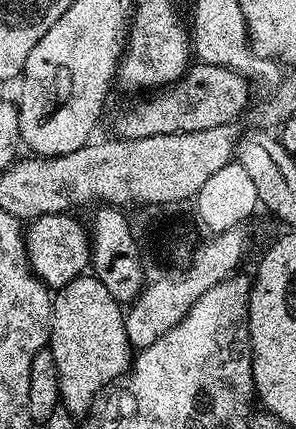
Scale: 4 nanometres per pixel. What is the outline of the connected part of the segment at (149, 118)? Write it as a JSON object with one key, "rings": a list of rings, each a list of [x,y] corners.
{"rings":[[[200,61],[194,62],[181,78],[170,83],[160,93],[150,94],[153,96],[143,100],[138,107],[133,107],[130,111],[115,116],[112,134],[119,139],[138,139],[139,137],[155,137],[169,133],[199,133],[199,129],[228,127],[237,121],[233,119],[239,118],[249,103],[249,83],[250,80],[246,76],[240,75],[238,71],[232,71],[229,67]]]}

